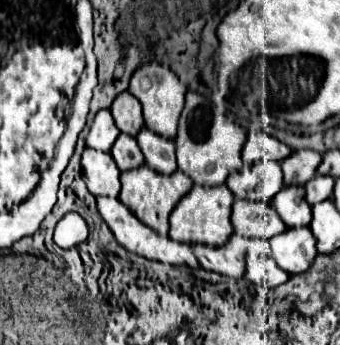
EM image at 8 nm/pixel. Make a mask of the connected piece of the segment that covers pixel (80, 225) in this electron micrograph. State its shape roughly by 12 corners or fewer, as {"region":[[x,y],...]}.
{"region":[[75,212],[55,226],[53,240],[63,250],[87,238],[87,224]]}

